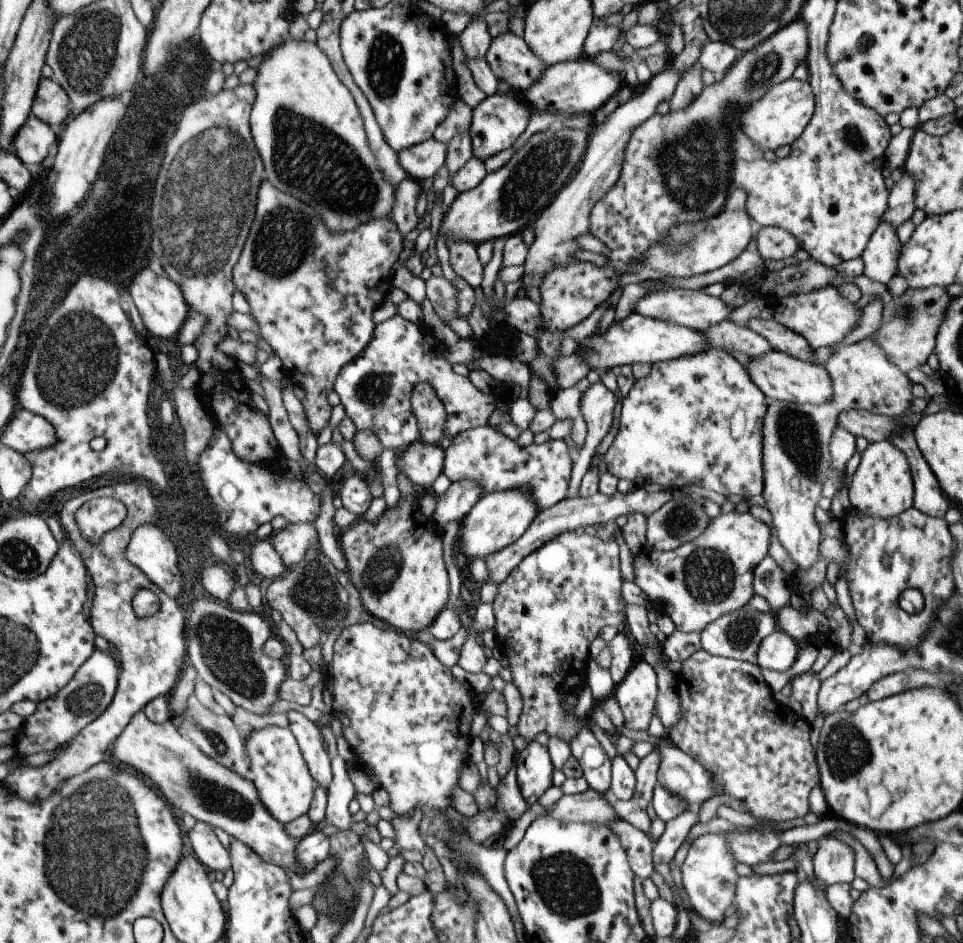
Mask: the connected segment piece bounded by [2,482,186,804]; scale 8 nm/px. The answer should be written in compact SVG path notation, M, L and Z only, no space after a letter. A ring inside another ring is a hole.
M135 482L117 483L91 490L91 492L83 492L77 498L67 500L59 514L60 525L65 528L73 546L77 546L93 585L93 602L89 606L89 625L93 628L94 634L105 639L110 645L116 655L119 674L116 690L109 706L93 722L79 729L77 734L55 753L55 758L51 762L45 762L41 766L18 766L7 774L2 785L9 788L9 792L15 794L17 798L25 800L25 804L33 804L33 802L41 802L49 798L51 794L59 790L59 786L67 778L73 778L102 762L107 746L121 734L121 730L125 729L133 714L142 710L147 702L153 701L153 698L165 697L172 691L186 657L184 618L175 600L165 596L157 586L149 582L145 574L138 572L125 558L125 548L133 530L141 524L156 525L159 521L159 516L151 509L151 506L143 506L143 511L141 511L141 506L135 506ZM104 497L113 498L125 504L126 516L117 528L101 534L97 544L89 544L79 532L73 514L85 502ZM139 588L149 590L159 600L159 609L153 616L137 617L133 613L131 600L133 600L135 590Z

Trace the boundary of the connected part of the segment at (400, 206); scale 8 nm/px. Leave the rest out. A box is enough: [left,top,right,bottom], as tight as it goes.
[389,176,421,237]

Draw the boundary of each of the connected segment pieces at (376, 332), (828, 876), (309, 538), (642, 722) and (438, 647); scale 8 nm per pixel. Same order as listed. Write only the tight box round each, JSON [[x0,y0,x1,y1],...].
[[333,314,496,451],[812,835,854,886],[267,523,323,569],[613,659,656,730],[401,627,469,668]]

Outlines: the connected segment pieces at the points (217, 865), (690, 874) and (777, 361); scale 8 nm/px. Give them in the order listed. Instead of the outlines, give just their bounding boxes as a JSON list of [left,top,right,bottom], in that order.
[[187,821,230,873],[681,833,739,923],[745,350,833,405]]

